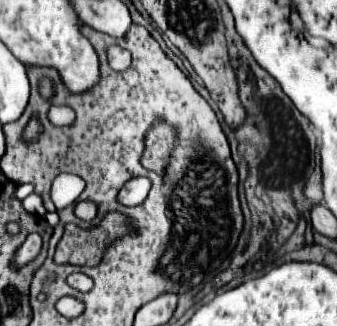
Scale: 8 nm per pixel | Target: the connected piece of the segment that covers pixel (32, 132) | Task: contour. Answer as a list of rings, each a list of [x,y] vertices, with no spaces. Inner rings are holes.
[[[30,117],[28,125],[24,127],[24,139],[30,143],[30,141],[34,141],[40,133],[42,133],[42,123],[40,123],[40,119],[38,119],[38,117]]]

